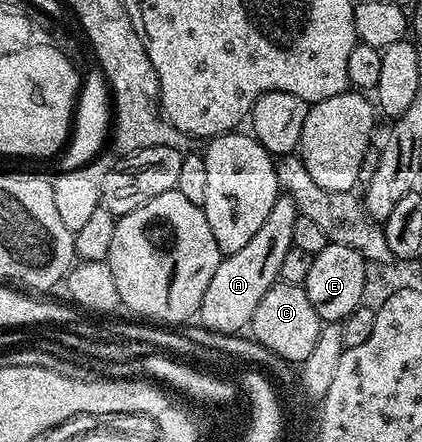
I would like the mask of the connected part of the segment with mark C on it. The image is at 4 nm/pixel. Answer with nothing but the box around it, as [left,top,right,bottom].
[250,280,323,364]

